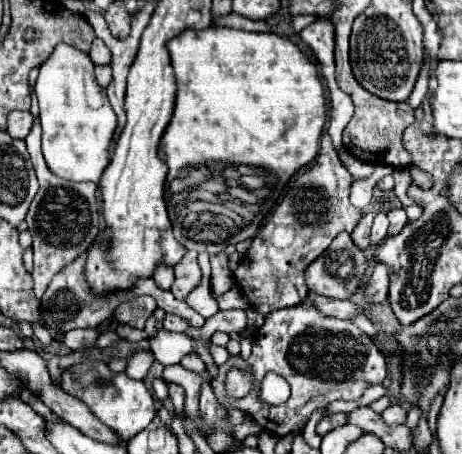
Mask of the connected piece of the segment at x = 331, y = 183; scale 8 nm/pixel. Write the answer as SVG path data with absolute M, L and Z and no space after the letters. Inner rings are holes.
M324 134L318 160L314 164L302 168L290 180L280 206L268 218L264 228L256 234L250 250L242 256L242 262L234 272L234 278L240 284L240 288L244 290L244 296L248 298L250 306L254 310L258 310L262 316L268 316L274 310L298 306L300 302L304 302L308 296L308 286L304 282L304 270L330 246L330 242L340 232L352 232L356 228L356 224L362 218L362 210L358 210L350 204L350 186L352 186L352 176L348 174L348 170L340 162L340 158L332 146L330 136Z

